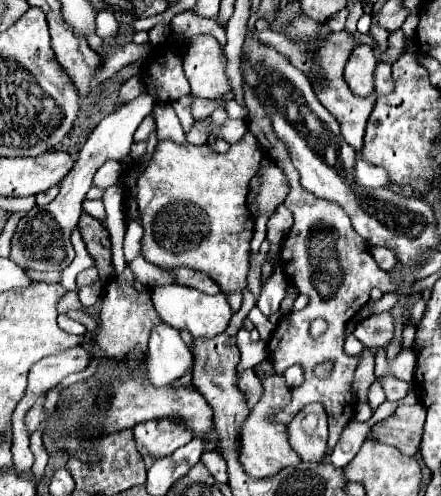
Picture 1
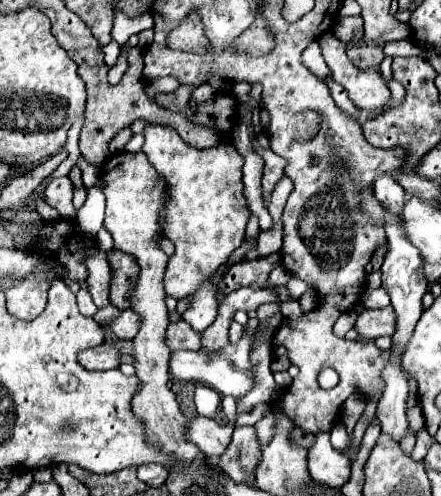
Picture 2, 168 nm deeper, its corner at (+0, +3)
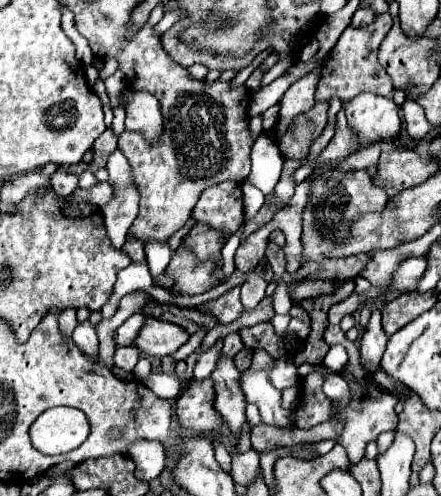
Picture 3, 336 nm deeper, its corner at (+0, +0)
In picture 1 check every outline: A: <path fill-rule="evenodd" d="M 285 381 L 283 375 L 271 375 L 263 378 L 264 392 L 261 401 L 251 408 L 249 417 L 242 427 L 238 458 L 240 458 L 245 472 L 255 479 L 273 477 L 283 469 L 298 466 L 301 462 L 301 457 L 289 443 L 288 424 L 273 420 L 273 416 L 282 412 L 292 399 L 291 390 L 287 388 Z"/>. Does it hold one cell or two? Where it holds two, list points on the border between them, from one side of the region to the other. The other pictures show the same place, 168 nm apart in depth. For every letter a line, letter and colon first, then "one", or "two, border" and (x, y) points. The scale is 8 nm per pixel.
A: one

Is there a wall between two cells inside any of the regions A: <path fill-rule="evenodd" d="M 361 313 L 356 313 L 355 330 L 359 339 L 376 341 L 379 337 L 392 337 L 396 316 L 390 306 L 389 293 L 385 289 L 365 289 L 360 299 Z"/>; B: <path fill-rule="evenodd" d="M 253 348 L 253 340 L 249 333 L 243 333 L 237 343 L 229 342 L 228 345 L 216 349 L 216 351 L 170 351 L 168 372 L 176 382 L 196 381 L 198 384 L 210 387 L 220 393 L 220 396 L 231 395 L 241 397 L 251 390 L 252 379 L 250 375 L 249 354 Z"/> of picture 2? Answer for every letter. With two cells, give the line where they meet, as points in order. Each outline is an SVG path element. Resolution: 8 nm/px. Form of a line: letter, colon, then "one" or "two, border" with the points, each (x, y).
A: two, border (389, 306), (381, 308), (361, 307)
B: one

